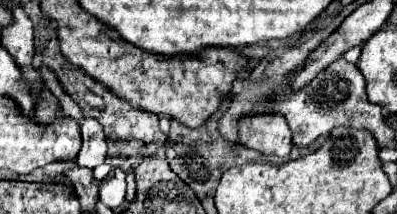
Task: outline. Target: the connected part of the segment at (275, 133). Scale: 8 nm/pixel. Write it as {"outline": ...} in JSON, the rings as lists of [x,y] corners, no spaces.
{"outline":[[[255,115],[239,121],[239,143],[265,155],[291,153],[291,131],[281,115]]]}

